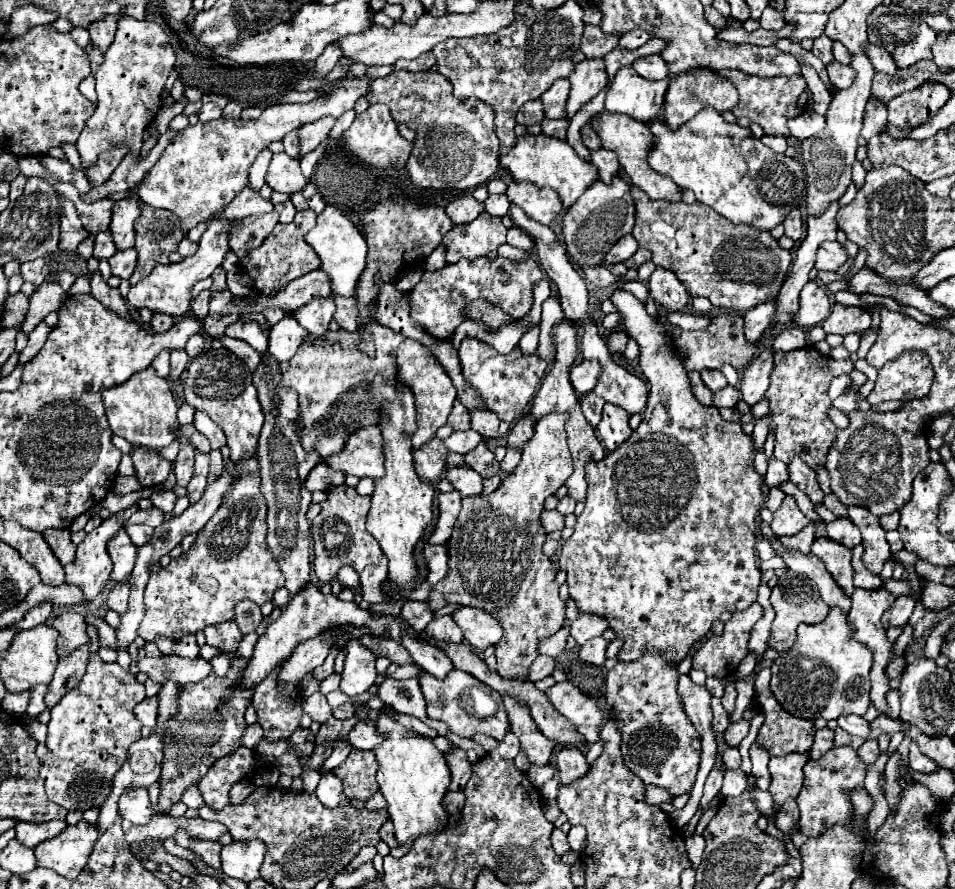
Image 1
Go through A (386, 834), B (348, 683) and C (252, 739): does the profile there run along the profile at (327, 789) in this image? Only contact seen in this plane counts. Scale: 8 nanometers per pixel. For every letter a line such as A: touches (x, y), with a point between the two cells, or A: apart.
A: apart
B: apart
C: apart

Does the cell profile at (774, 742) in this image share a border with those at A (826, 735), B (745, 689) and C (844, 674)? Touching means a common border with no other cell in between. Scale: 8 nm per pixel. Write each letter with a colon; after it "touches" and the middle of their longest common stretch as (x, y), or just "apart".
A: touches (812, 741)
B: touches (753, 686)
C: touches (779, 702)

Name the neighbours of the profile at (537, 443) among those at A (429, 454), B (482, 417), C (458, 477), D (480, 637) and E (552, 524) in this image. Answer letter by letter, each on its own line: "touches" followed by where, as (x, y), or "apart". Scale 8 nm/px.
A: apart
B: apart
C: touches (472, 495)
D: touches (493, 617)
E: touches (541, 522)

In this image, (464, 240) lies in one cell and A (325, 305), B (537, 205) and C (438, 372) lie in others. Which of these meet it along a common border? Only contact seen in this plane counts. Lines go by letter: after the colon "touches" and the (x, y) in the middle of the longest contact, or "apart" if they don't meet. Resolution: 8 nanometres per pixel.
A: apart
B: apart
C: apart

